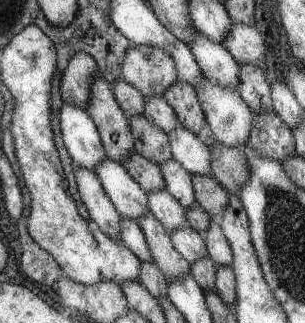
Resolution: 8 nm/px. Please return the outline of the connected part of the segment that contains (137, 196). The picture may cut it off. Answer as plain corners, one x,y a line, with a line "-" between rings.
106,159
94,169
108,199
121,215
122,219
138,221
148,215
148,195
121,163

